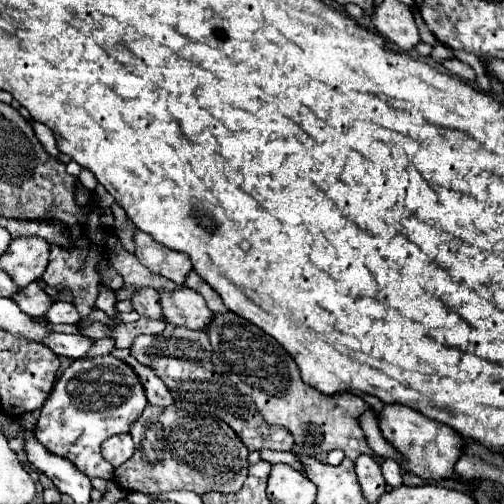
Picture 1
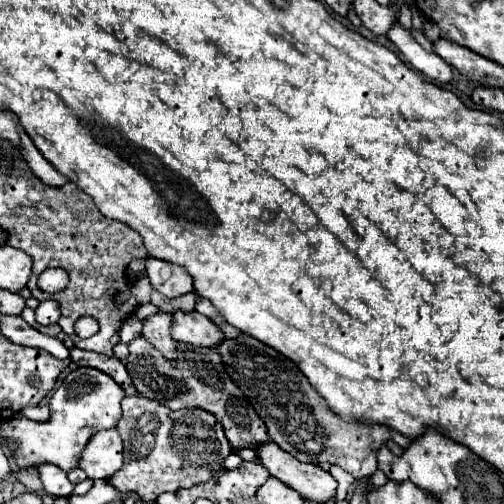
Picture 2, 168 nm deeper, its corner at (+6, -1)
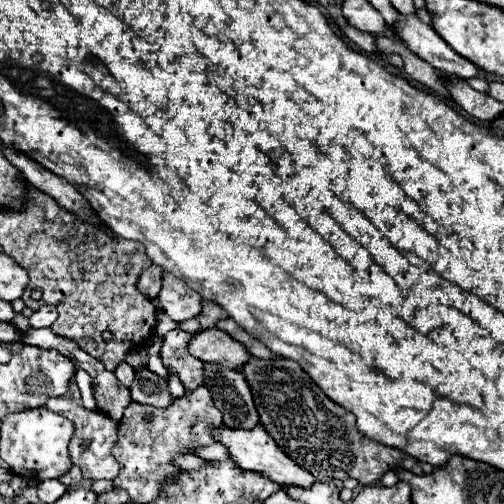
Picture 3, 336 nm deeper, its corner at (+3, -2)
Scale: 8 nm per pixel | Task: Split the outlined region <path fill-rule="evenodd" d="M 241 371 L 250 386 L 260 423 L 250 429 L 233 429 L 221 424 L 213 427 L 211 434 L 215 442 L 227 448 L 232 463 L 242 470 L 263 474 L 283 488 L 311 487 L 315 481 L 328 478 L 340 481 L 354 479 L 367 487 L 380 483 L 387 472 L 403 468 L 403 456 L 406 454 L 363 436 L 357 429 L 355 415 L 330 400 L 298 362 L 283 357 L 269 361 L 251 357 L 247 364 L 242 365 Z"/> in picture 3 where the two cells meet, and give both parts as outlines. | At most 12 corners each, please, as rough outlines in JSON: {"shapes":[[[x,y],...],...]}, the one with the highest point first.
{"shapes":[[[298,362],[241,371],[260,423],[316,480],[367,487],[406,454],[363,436]],[[261,423],[213,427],[242,470],[280,484],[317,481],[283,453]]]}

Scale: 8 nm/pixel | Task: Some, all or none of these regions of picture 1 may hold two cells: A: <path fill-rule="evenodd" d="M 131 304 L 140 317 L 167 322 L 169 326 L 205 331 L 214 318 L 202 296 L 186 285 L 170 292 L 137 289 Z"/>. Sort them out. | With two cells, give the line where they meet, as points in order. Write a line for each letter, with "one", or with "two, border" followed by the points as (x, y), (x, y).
A: two, border (159, 291), (158, 295), (164, 319)

